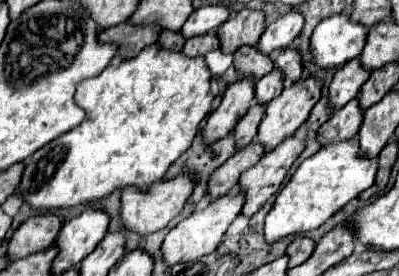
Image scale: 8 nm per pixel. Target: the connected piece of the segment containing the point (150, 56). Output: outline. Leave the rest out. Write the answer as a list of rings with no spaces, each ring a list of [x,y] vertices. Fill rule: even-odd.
[[[157,44],[147,46],[139,56],[123,60],[117,66],[107,66],[99,76],[81,82],[75,92],[75,102],[87,112],[85,120],[73,128],[73,132],[59,136],[53,144],[45,144],[41,152],[29,156],[19,184],[21,200],[35,210],[53,210],[105,198],[123,186],[135,186],[139,192],[145,192],[153,182],[161,180],[167,168],[191,146],[199,122],[211,112],[213,98],[209,94],[209,82],[211,74],[205,58],[189,58],[183,52],[169,52]]]

